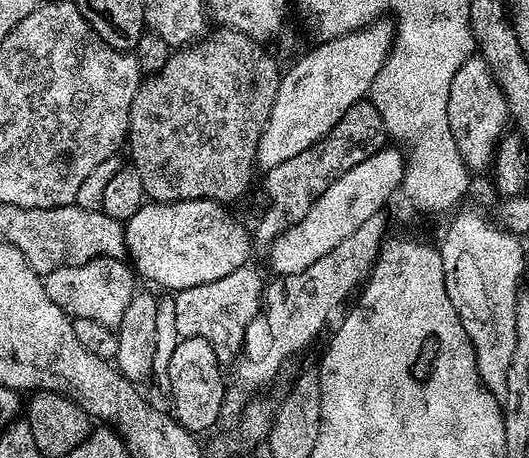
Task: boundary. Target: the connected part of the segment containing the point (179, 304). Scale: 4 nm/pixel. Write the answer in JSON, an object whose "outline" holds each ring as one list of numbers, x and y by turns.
{"outline":[[246,264,221,280,185,288,174,295,179,337,209,340,209,344,213,344,213,352,217,352,220,363,223,364,234,363,239,357,249,324,256,321,261,314,265,282,259,279,257,271,250,268,251,266]]}

